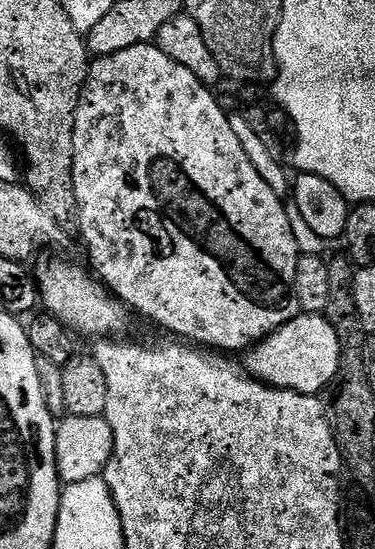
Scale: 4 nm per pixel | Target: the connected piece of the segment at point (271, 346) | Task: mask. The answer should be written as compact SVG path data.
M302 312L271 336L249 347L244 351L243 358L243 369L250 378L256 378L267 386L278 386L280 390L317 396L324 386L325 389L332 387L333 377L341 367L339 336L324 314Z

